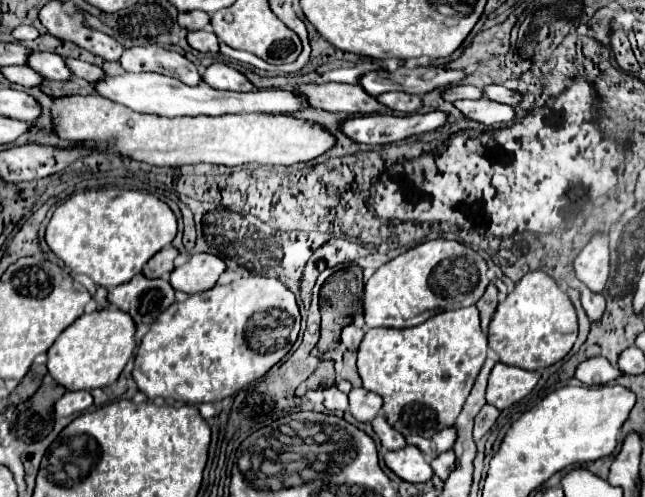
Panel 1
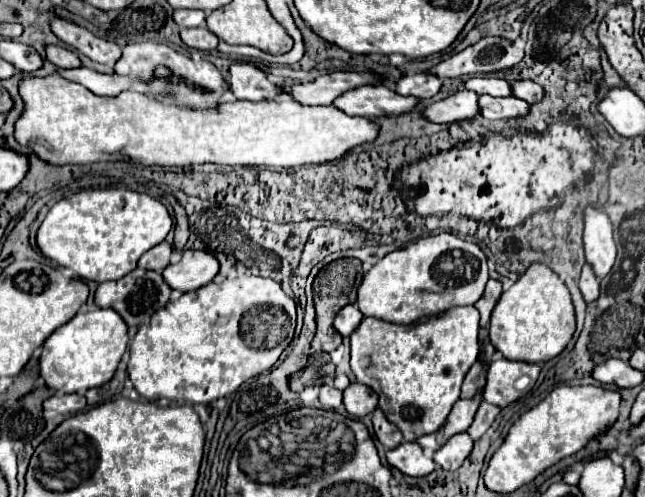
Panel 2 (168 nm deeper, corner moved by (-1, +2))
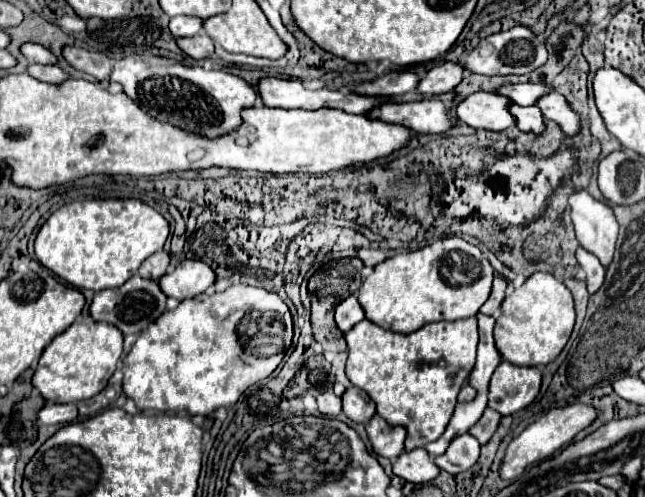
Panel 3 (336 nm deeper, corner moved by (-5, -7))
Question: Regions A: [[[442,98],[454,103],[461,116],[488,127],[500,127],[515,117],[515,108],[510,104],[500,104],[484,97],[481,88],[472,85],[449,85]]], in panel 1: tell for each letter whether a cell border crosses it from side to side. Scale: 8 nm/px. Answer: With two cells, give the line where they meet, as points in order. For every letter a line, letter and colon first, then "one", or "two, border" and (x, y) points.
A: two, border (483, 97), (463, 98), (453, 102)

